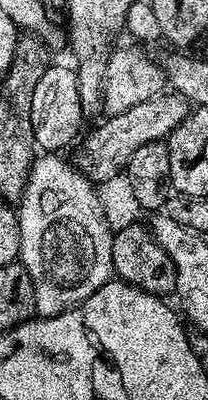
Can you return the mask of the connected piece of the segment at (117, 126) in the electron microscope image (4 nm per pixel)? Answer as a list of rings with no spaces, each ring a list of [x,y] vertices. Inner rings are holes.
[[[155,96],[144,104],[136,104],[136,108],[128,108],[128,112],[107,117],[106,123],[85,135],[86,143],[78,154],[77,169],[91,182],[101,184],[110,182],[118,173],[127,169],[130,157],[138,148],[153,142],[169,139],[170,133],[183,122],[188,113],[188,106],[178,96]]]

